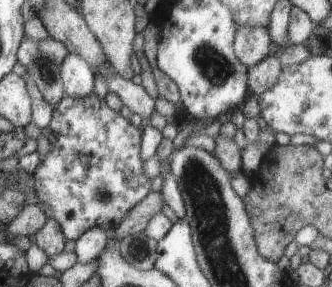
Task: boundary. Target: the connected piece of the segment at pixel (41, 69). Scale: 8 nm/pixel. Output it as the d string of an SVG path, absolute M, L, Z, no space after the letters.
M24 35L24 43L20 45L17 61L27 68L36 82L42 98L52 107L64 97L60 67L40 54L41 43Z

